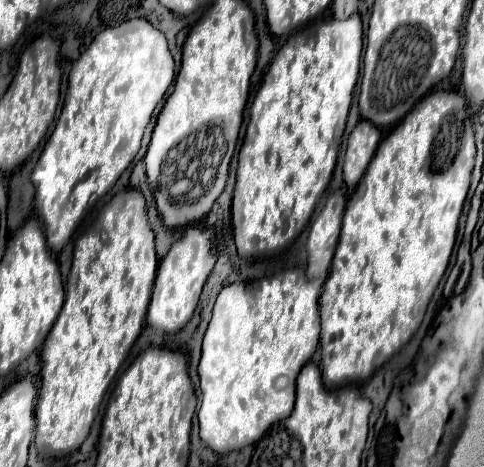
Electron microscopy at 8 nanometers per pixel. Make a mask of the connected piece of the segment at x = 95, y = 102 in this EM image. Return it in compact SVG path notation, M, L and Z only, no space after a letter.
M128 19L120 25L100 31L90 43L90 47L72 65L64 109L32 171L32 183L36 185L36 213L46 227L48 247L54 253L58 253L68 243L70 235L75 232L86 211L104 193L110 191L110 187L118 181L124 169L132 163L140 149L140 141L152 117L152 111L156 109L172 81L174 59L168 49L166 37L164 33L154 29L146 19Z

